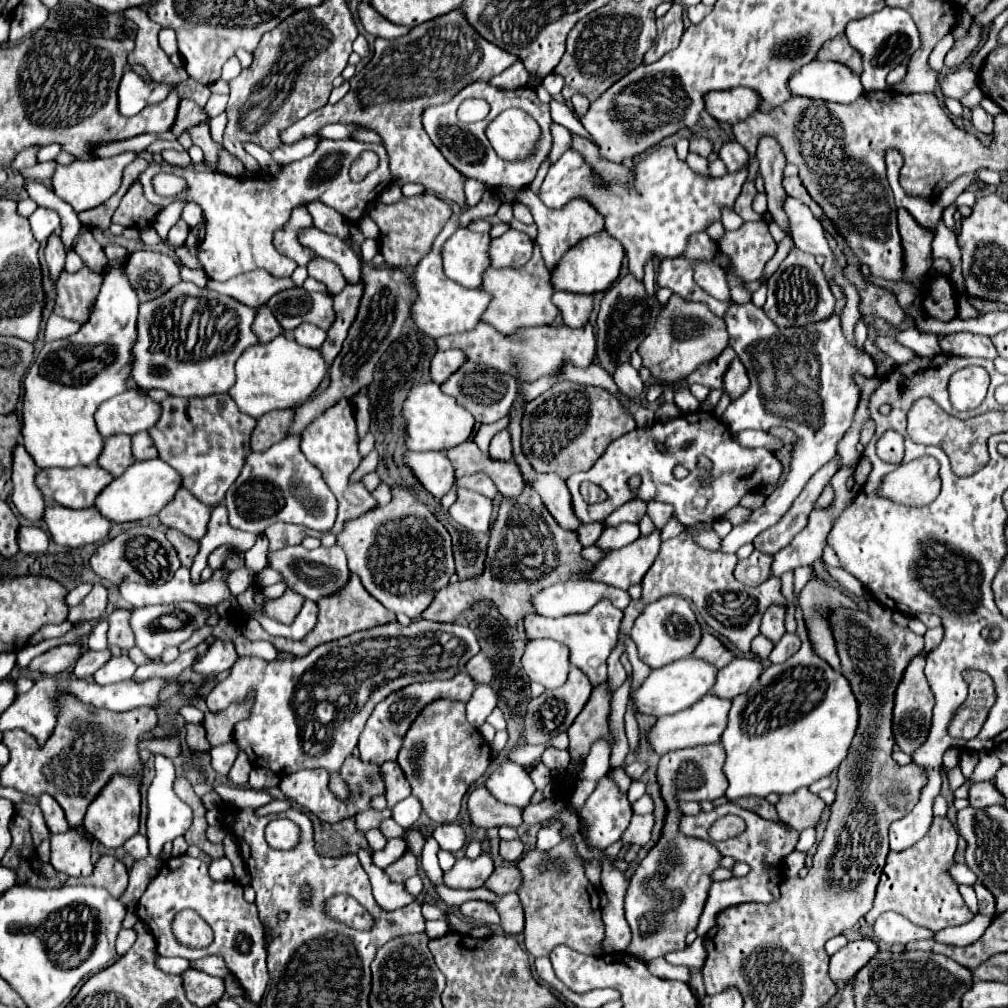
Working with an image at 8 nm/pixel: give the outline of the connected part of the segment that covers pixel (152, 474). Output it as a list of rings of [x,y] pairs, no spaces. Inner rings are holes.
[[[149,459],[149,461],[135,461],[121,477],[97,497],[95,507],[101,509],[101,515],[107,517],[111,523],[127,523],[127,521],[141,521],[151,515],[157,515],[181,489],[181,475],[167,465],[165,461]]]

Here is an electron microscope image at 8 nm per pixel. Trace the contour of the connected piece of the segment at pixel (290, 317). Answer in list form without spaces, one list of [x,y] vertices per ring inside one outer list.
[[[303,287],[275,293],[267,301],[267,307],[287,331],[301,323],[313,323],[327,331],[335,321],[333,297],[329,293],[309,293]]]

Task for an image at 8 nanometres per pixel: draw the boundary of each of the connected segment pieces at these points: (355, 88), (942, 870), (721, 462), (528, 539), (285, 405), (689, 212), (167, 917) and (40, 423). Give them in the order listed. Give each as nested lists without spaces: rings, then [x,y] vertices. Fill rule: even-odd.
[[[451,11],[413,27],[405,37],[393,41],[377,39],[371,61],[355,73],[349,93],[339,103],[317,109],[313,113],[311,131],[305,127],[305,135],[317,133],[327,123],[361,123],[385,139],[395,183],[421,183],[425,191],[455,201],[463,209],[463,175],[447,163],[425,129],[421,129],[421,115],[425,107],[447,103],[469,83],[489,81],[517,61],[519,57],[485,41],[479,33],[473,33],[459,11]]]
[[[935,817],[929,833],[917,845],[913,845],[913,849],[905,849],[901,853],[891,851],[877,885],[873,909],[865,915],[865,921],[873,925],[875,919],[885,911],[895,911],[929,931],[941,931],[945,927],[971,921],[973,913],[965,905],[959,893],[959,885],[949,873],[953,855],[957,851],[957,839],[959,835],[947,819]]]
[[[695,411],[695,413],[687,413],[687,417],[681,415],[677,421],[669,421],[669,425],[655,423],[651,427],[625,433],[621,439],[609,445],[609,451],[589,471],[575,473],[573,477],[569,477],[567,487],[573,497],[573,509],[577,511],[577,517],[583,523],[601,521],[609,513],[613,513],[617,505],[623,505],[633,497],[641,497],[643,501],[663,501],[673,505],[677,519],[683,525],[693,525],[697,521],[713,523],[717,517],[721,519],[729,509],[739,505],[743,495],[753,493],[763,485],[777,485],[781,473],[783,473],[783,465],[773,453],[769,453],[767,449],[743,447],[721,419],[717,419],[713,413]],[[687,441],[693,441],[693,445],[689,449],[683,449]],[[657,443],[665,445],[667,451],[659,451]],[[701,455],[707,457],[715,469],[715,481],[709,487],[701,487],[697,481],[697,477],[709,475],[713,471],[713,469],[701,469],[697,465],[697,459]],[[677,463],[681,463],[689,471],[685,479],[673,477],[671,471]],[[635,475],[641,477],[641,485],[637,489],[631,489],[629,479]],[[583,481],[591,481],[599,485],[607,493],[607,499],[601,503],[583,501],[579,493],[579,485]]]
[[[525,487],[517,499],[503,497],[499,501],[497,517],[489,529],[489,547],[483,573],[475,581],[457,581],[439,589],[433,603],[421,617],[451,623],[473,603],[493,601],[507,625],[515,627],[517,621],[523,621],[527,615],[535,613],[531,599],[545,587],[559,581],[587,579],[593,571],[593,563],[581,557],[581,549],[583,545],[577,541],[577,533],[561,529],[543,505],[541,497],[531,487]]]
[[[287,335],[275,337],[269,345],[249,347],[237,361],[237,383],[231,387],[231,397],[243,413],[259,419],[275,409],[295,409],[305,403],[329,373],[323,355],[311,347],[301,347]]]
[[[665,145],[635,161],[633,177],[631,185],[607,181],[591,169],[581,153],[569,149],[551,165],[539,197],[551,209],[561,209],[569,201],[585,197],[605,217],[605,231],[623,243],[629,255],[629,273],[637,281],[643,281],[643,269],[649,259],[681,257],[691,235],[703,233],[711,223],[721,221],[721,209],[733,209],[747,179],[747,167],[733,175],[703,177],[677,157],[673,145]]]
[[[189,855],[171,857],[163,863],[159,873],[151,879],[145,893],[139,899],[139,919],[145,921],[155,937],[157,953],[163,957],[185,957],[189,961],[201,959],[207,955],[219,955],[223,957],[227,969],[237,977],[241,987],[249,993],[253,1003],[259,1003],[265,995],[269,973],[267,973],[267,951],[263,941],[263,925],[257,917],[255,903],[245,901],[243,887],[239,881],[213,881],[209,877],[209,865],[203,859],[193,859]],[[141,907],[145,913],[141,915]],[[185,907],[191,907],[197,911],[201,919],[211,925],[215,933],[215,941],[207,949],[189,949],[175,941],[171,933],[171,921],[175,913],[183,911]]]
[[[119,259],[119,261],[109,261],[107,263],[107,269],[105,269],[105,281],[103,281],[103,287],[101,287],[101,293],[95,301],[95,309],[89,317],[89,321],[85,325],[81,325],[81,329],[65,339],[57,339],[57,341],[51,341],[51,343],[45,343],[45,347],[39,351],[39,355],[35,357],[23,385],[25,385],[25,397],[23,397],[23,437],[25,437],[25,449],[27,453],[33,457],[33,461],[37,463],[39,469],[47,469],[47,467],[77,467],[77,465],[93,465],[101,451],[103,451],[103,435],[97,431],[97,425],[95,425],[95,411],[97,407],[119,395],[119,393],[125,393],[127,391],[127,381],[131,377],[131,365],[133,365],[133,345],[137,341],[137,307],[139,307],[139,301],[137,301],[137,295],[133,293],[133,289],[129,289],[129,281],[125,281],[125,273],[121,273],[121,261],[125,259]]]

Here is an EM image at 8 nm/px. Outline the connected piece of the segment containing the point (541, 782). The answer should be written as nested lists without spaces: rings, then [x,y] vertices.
[[[539,761],[539,763],[533,767],[533,771],[531,771],[531,779],[533,779],[535,787],[537,787],[537,793],[535,793],[533,801],[531,801],[531,803],[535,803],[535,801],[541,801],[541,799],[543,799],[543,797],[541,797],[541,791],[543,791],[543,787],[551,781],[551,773],[549,773],[549,769]]]

